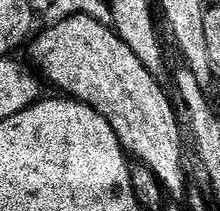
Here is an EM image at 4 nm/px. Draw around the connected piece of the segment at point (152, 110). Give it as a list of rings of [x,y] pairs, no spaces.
[[[73,16],[46,28],[37,45],[28,46],[30,55],[41,68],[40,76],[57,88],[54,90],[83,102],[105,118],[122,149],[150,169],[163,188],[169,191],[181,188],[185,183],[183,127],[165,94],[165,85],[154,80],[127,43],[111,35],[108,25],[85,16]]]

